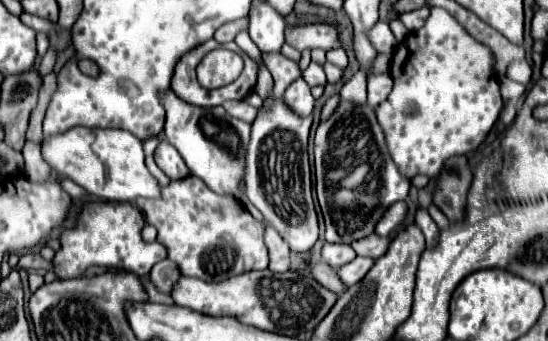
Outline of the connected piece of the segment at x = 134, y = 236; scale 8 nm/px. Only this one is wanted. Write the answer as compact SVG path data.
M88 199L84 201L82 215L78 219L78 225L74 229L64 229L60 237L60 251L52 259L52 273L58 279L72 279L80 277L86 273L90 267L118 267L118 269L128 269L136 273L138 277L146 277L150 269L166 259L168 251L164 245L158 241L144 241L142 239L142 227L144 227L144 217L140 209L132 203L104 203L98 199Z

